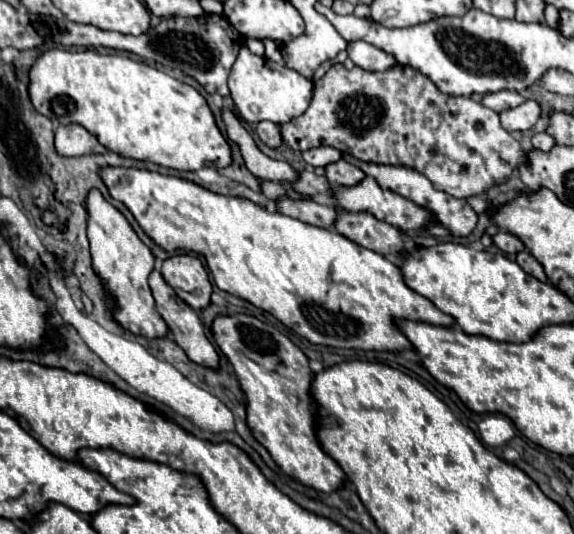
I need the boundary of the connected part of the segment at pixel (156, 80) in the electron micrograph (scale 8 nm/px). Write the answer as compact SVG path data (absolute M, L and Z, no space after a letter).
M53 48L43 52L29 70L29 98L33 108L59 124L79 124L103 142L115 154L153 162L175 170L199 170L213 166L217 170L231 164L231 150L225 136L219 132L215 118L205 98L185 82L179 82L145 62L117 54L99 54L95 50L65 50Z

